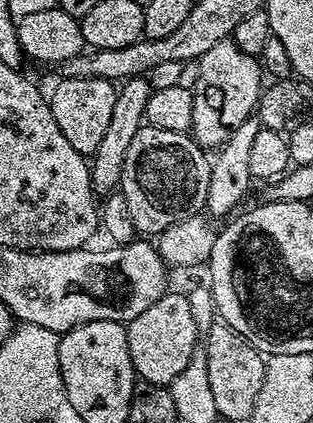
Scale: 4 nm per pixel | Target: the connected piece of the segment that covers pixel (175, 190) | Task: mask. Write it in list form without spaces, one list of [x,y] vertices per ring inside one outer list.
[[[143,124],[128,144],[120,192],[128,200],[132,224],[142,236],[157,236],[172,224],[195,217],[205,207],[211,159],[189,133],[177,134],[164,128]]]

